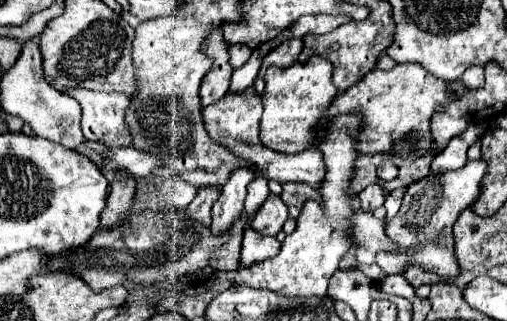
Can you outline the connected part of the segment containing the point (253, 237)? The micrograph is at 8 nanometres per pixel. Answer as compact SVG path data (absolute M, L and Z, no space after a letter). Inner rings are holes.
M247 226L245 236L243 236L243 244L241 244L239 264L241 266L253 266L255 262L277 256L279 250L281 250L281 244L277 242L277 238L263 236L263 234L255 232L251 226Z

